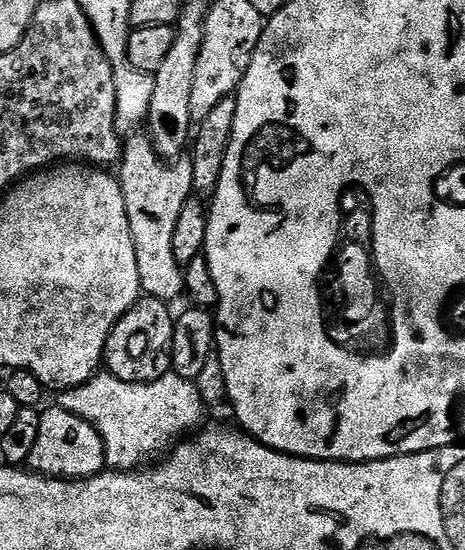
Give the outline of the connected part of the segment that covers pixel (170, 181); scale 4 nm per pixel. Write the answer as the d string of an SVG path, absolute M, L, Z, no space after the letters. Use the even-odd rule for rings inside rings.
M133 132L123 139L118 163L122 196L126 200L126 216L130 220L130 236L134 236L134 256L138 256L141 291L149 298L172 304L184 290L185 271L174 260L174 227L185 202L193 197L192 163L168 161L152 147L147 133Z

